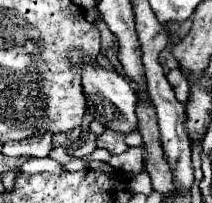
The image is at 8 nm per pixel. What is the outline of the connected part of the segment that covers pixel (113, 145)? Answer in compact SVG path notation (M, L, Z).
M105 130L99 138L97 138L97 146L109 150L111 154L123 154L127 152L127 144L123 142L123 134L117 134L113 130Z

